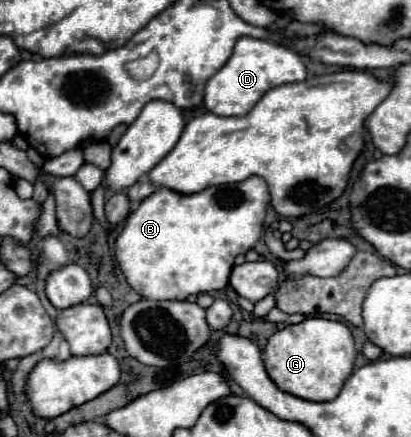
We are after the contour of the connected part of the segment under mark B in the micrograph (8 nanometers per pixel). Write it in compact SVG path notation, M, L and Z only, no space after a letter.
M251 176L235 184L211 186L191 196L159 188L129 214L115 242L115 260L127 284L145 300L185 300L189 294L223 290L229 284L235 258L251 250L261 238L269 200L267 182L261 176Z

